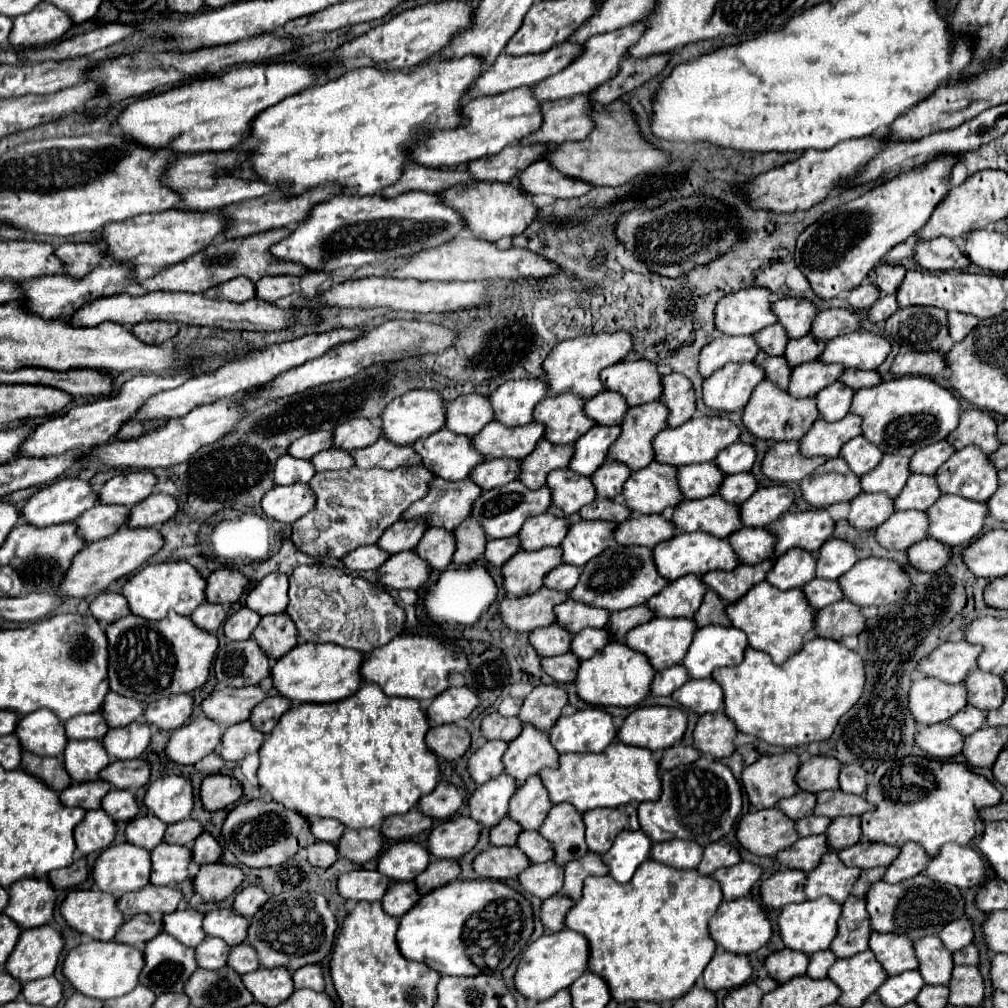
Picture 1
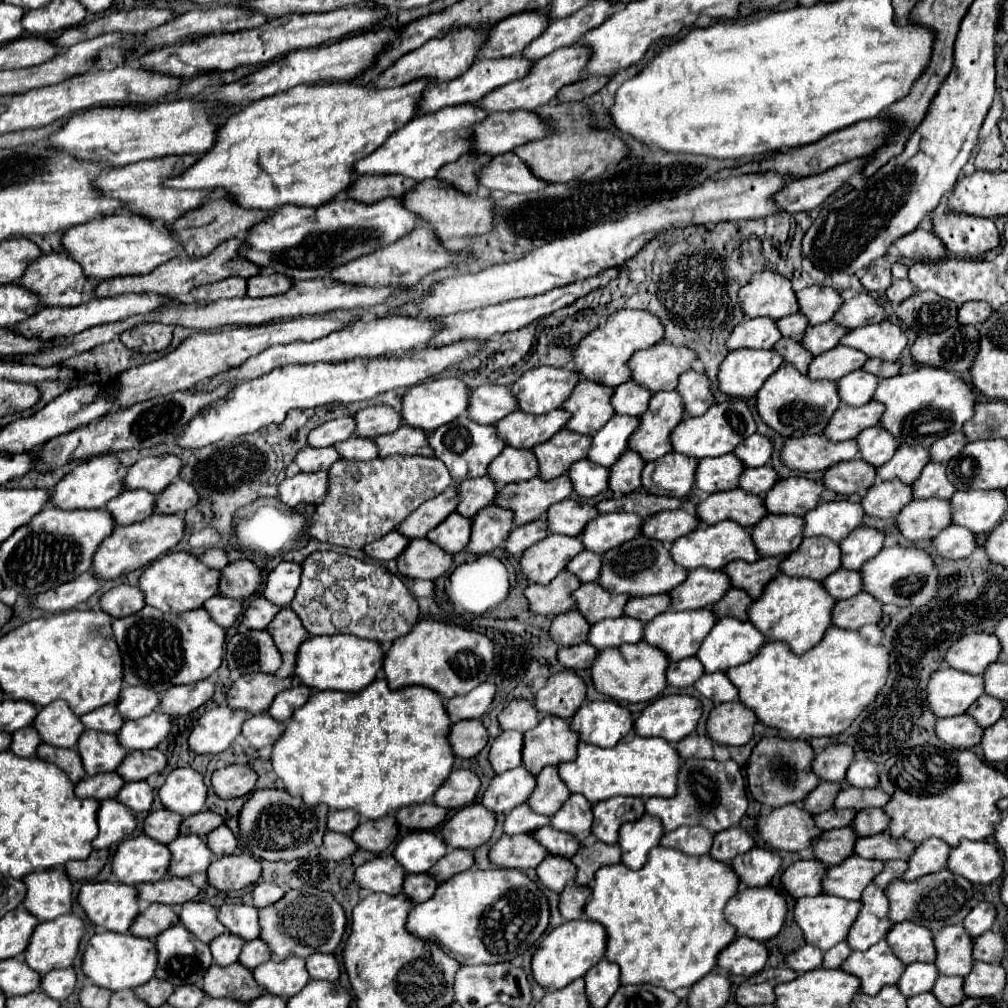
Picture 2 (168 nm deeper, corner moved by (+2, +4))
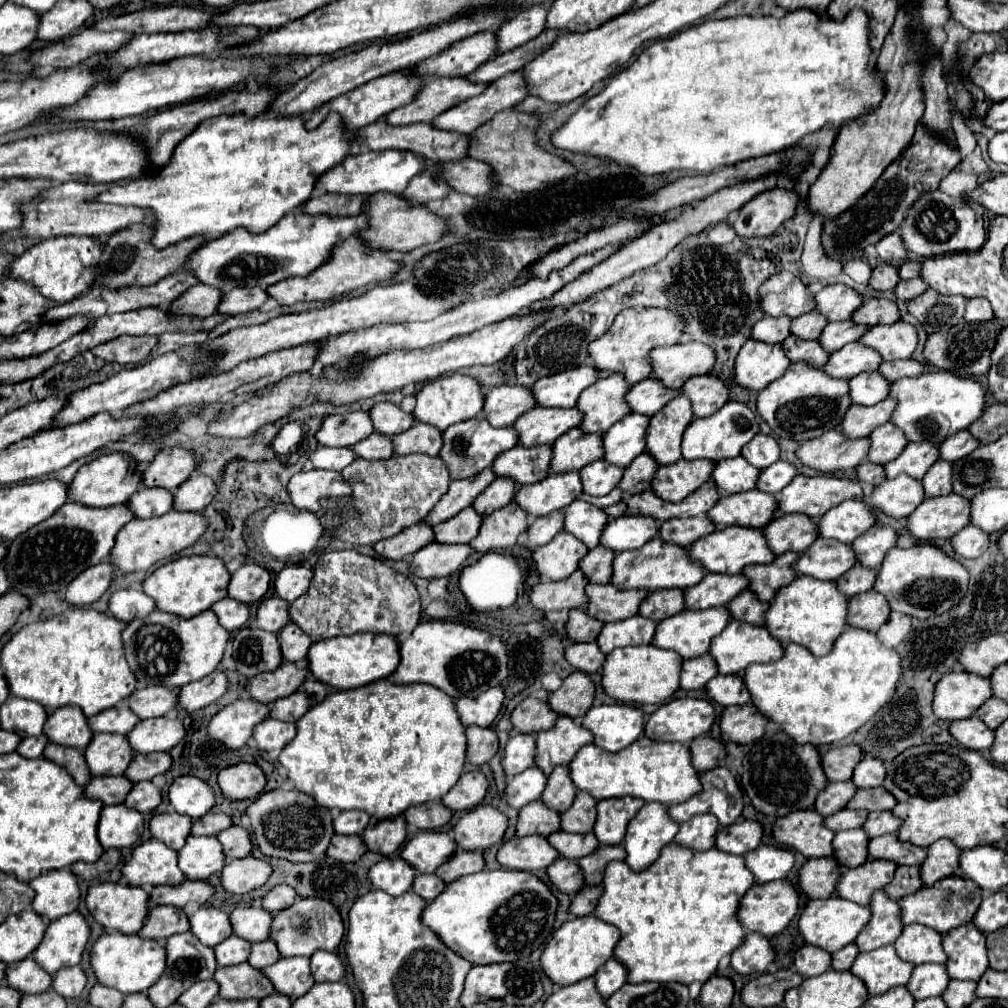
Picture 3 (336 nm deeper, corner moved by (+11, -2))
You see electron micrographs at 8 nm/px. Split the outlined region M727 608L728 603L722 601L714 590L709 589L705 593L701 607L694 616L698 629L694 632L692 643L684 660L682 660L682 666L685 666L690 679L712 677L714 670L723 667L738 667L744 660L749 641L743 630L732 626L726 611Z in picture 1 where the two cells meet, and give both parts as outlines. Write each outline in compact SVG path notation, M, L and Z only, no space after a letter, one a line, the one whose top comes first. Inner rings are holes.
M709 589L709 591L705 593L701 607L699 607L699 610L695 613L695 623L697 623L698 628L710 625L731 627L732 622L729 621L726 611L727 608L728 603L722 601L714 590Z
M732 625L701 627L694 632L682 666L685 666L690 679L709 678L719 668L738 667L744 660L747 647L747 635L739 628Z

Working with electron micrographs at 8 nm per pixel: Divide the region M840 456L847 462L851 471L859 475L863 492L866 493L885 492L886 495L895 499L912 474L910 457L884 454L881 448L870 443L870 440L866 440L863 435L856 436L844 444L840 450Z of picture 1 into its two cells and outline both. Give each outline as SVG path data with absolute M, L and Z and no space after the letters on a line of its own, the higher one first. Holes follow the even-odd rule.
M859 435L842 446L840 456L847 462L851 471L861 477L877 468L883 459L884 452L876 444L866 440L863 435Z
M884 454L877 468L860 477L863 492L885 492L893 499L897 498L912 474L910 462L910 457Z

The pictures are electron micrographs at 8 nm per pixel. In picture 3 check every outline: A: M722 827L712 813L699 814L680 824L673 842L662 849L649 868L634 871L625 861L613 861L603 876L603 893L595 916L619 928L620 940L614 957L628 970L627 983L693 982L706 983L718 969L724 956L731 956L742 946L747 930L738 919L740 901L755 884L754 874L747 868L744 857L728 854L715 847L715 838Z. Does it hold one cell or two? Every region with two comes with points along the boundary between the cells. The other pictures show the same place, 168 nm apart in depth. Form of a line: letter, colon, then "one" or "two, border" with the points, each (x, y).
A: two, border (673, 841), (699, 850), (714, 847)

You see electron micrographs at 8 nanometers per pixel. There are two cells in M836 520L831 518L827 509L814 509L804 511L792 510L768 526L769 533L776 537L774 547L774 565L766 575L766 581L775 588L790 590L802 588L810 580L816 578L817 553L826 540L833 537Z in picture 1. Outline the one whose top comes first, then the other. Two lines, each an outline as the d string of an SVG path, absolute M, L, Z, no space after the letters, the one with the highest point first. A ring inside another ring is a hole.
M827 509L787 512L768 526L769 533L776 537L772 559L793 548L817 554L825 541L833 537L835 528L836 520L831 518Z
M793 548L774 559L766 581L775 588L790 590L802 588L816 578L817 554L802 548Z

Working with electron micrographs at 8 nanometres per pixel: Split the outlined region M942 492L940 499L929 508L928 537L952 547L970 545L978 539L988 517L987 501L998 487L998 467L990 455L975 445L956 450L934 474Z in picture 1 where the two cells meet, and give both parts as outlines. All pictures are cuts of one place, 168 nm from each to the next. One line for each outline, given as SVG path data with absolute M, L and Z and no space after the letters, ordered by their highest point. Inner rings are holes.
M975 445L956 450L934 474L942 494L955 494L985 502L998 487L998 467Z
M942 494L929 508L928 537L952 547L970 545L978 539L988 517L985 502L976 502L955 494Z

